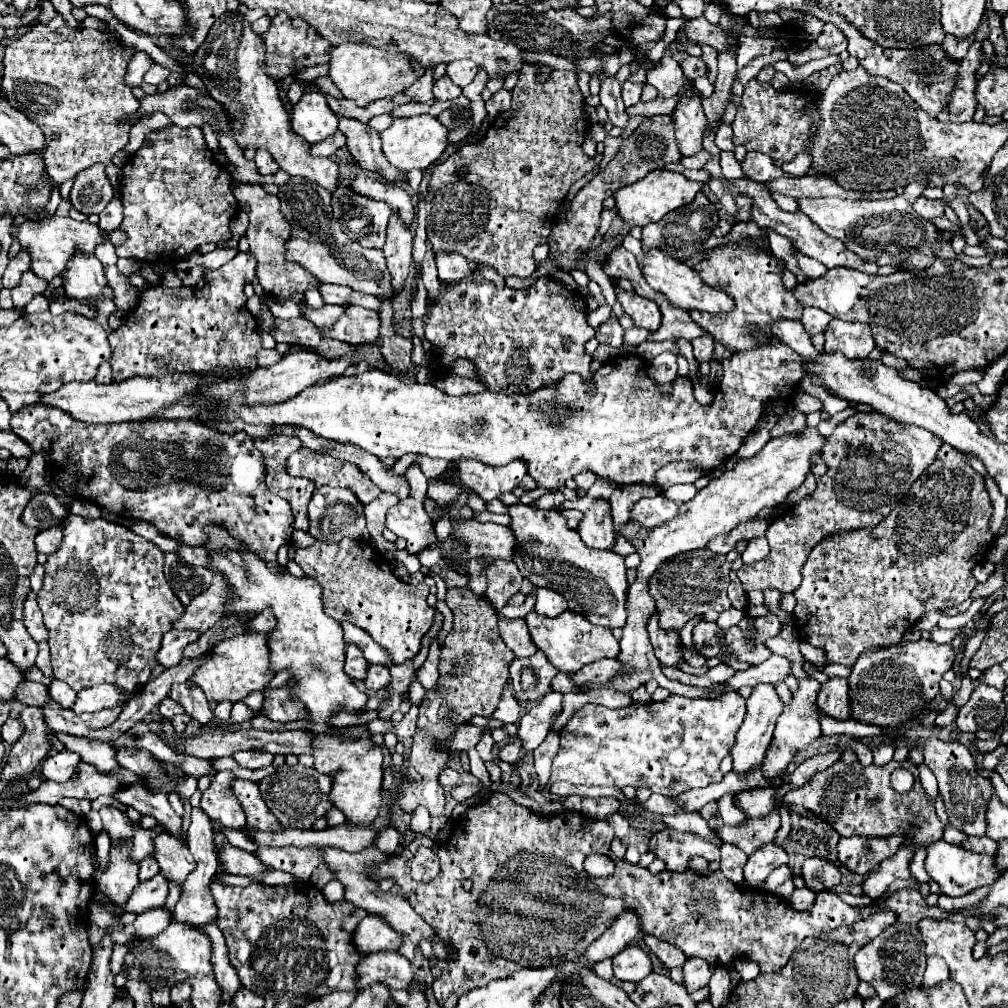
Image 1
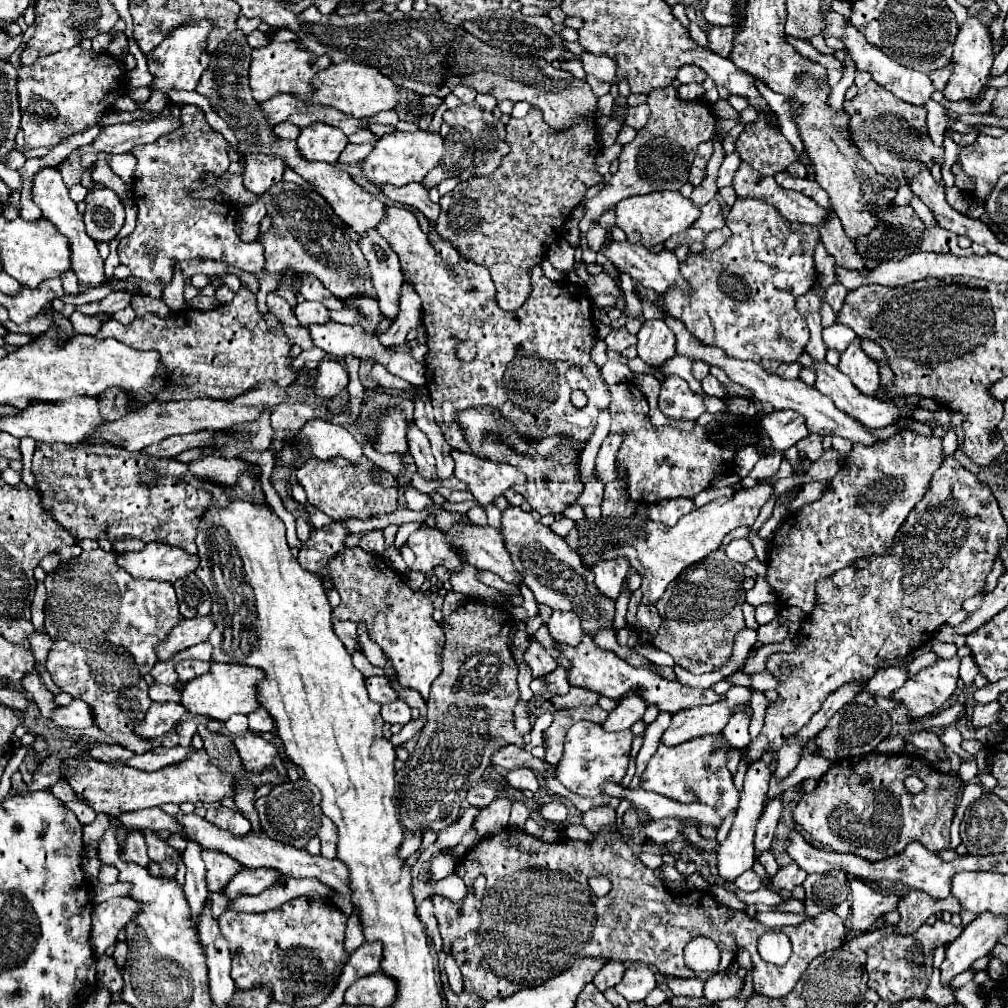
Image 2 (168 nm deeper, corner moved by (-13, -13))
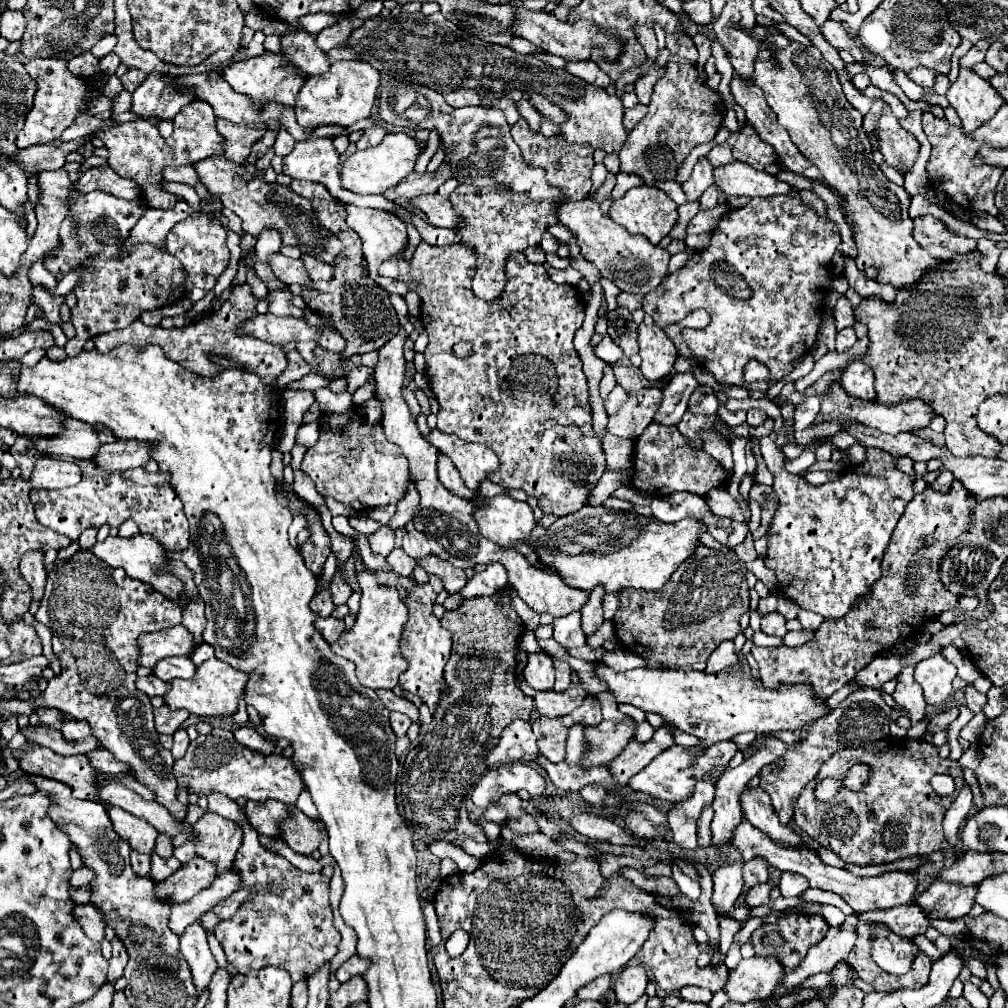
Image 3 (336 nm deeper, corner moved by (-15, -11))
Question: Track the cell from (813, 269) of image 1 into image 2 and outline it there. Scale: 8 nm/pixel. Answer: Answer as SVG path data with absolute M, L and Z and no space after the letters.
M832 284L832 286L828 288L828 292L826 292L826 302L832 306L834 314L838 314L838 310L842 308L842 302L846 300L846 294L848 294L848 290L846 290L842 284Z

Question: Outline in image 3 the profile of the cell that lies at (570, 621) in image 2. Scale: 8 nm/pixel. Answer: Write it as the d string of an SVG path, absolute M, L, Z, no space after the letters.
M572 612L562 618L554 618L554 640L564 648L576 648L586 644L586 634L580 624L580 612Z

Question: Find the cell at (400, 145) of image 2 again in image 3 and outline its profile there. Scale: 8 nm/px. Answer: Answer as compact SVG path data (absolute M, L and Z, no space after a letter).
M390 132L384 140L368 150L354 152L342 166L342 186L356 194L384 194L388 188L400 184L408 174L414 172L414 164L424 150L420 142L404 132Z

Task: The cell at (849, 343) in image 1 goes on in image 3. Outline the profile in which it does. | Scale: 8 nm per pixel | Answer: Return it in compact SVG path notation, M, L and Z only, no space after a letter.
M854 360L844 372L842 372L842 384L846 392L850 392L856 398L862 400L874 400L874 370L864 364L862 360Z

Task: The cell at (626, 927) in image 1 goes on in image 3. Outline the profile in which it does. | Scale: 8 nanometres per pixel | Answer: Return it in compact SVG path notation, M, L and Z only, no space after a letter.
M602 976L600 980L592 980L592 984L580 988L578 998L582 1000L600 1000L600 996L604 996L612 986L612 976Z

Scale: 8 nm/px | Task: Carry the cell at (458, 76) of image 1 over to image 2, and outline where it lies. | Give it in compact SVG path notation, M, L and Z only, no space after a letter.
M458 86L458 88L454 88L452 94L454 94L462 104L470 104L470 102L474 102L474 98L476 98L478 92L474 92L474 90L468 88L468 86Z

